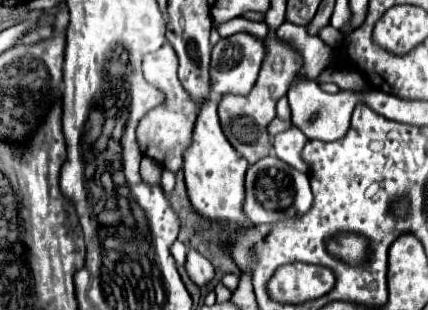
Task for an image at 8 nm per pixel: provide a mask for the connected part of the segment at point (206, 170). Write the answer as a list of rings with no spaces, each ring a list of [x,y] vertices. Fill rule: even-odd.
[[[207,101],[203,109],[199,109],[193,143],[191,149],[185,153],[185,185],[189,193],[189,201],[197,215],[209,219],[209,221],[229,221],[237,223],[239,227],[251,225],[243,211],[245,203],[245,171],[249,163],[231,147],[227,137],[221,131],[219,117],[217,117],[217,103],[219,101]]]

